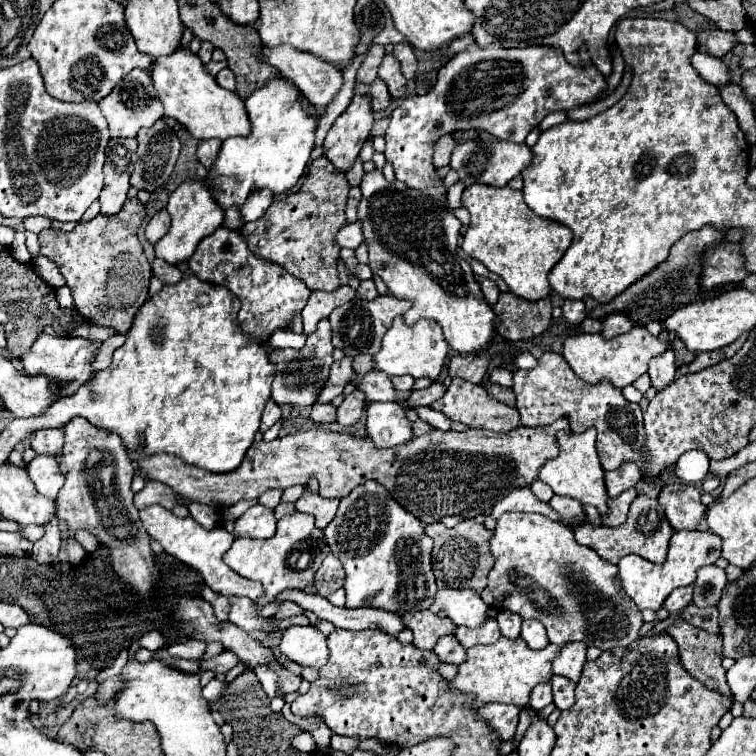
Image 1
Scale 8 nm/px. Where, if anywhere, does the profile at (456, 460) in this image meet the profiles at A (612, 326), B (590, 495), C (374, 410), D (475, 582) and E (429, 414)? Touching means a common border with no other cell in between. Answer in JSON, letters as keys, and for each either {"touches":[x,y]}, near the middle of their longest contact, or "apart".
{"A":"apart","B":{"touches":[557,453]},"C":{"touches":[387,447]},"D":{"touches":[449,526]},"E":{"touches":[441,429]}}

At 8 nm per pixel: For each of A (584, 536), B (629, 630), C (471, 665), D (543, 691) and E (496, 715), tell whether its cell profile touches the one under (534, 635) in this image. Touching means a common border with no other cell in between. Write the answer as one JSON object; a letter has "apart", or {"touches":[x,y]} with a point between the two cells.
{"A":"apart","B":{"touches":[542,625]},"C":{"touches":[530,647]},"D":"apart","E":"apart"}

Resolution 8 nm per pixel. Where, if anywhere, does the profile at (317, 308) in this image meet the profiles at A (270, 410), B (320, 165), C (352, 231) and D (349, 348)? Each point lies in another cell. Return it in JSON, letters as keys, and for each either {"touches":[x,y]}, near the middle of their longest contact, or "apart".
{"A":"apart","B":{"touches":[325,290]},"C":"apart","D":{"touches":[340,305]}}

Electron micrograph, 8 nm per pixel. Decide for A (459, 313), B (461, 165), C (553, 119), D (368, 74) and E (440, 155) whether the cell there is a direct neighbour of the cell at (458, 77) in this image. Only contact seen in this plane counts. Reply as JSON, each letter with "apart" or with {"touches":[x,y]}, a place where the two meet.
{"A":{"touches":[408,186]},"B":{"touches":[510,140]},"C":{"touches":[551,112]},"D":"apart","E":{"touches":[433,149]}}

